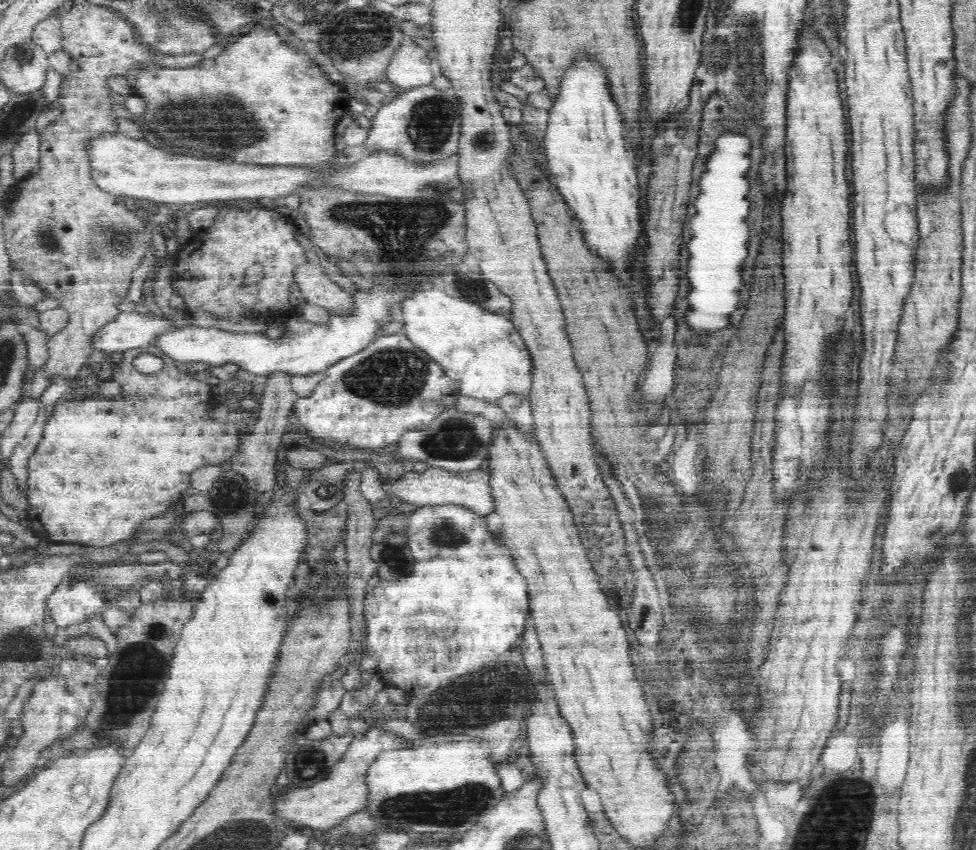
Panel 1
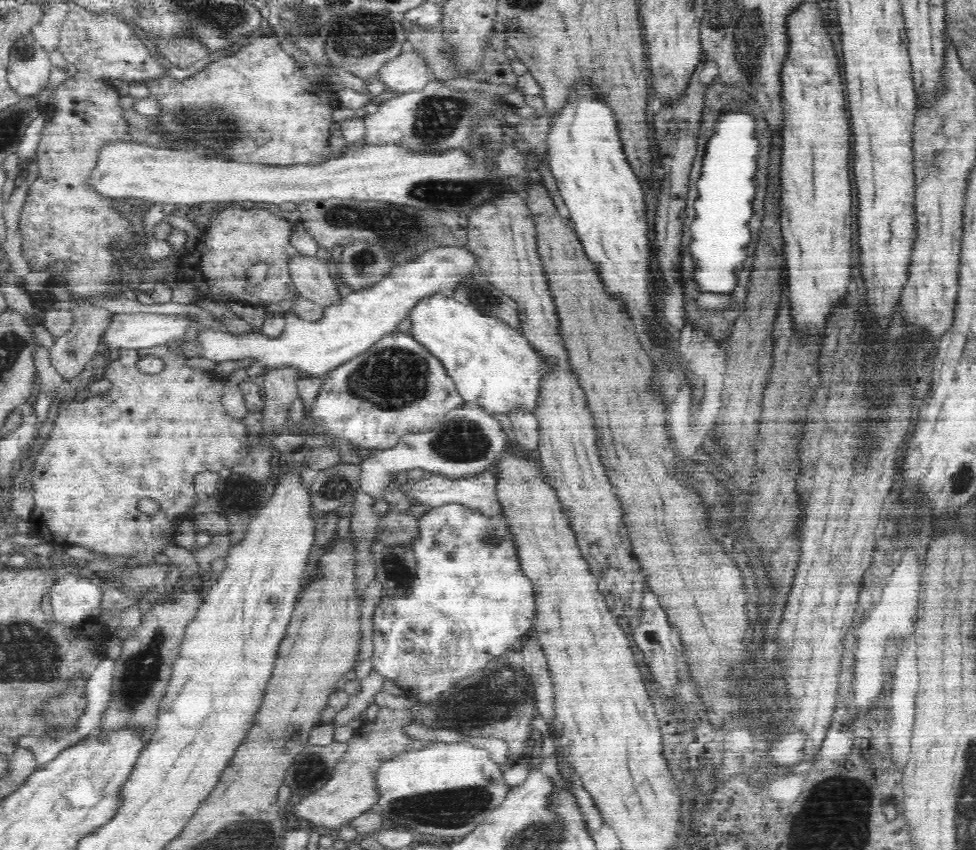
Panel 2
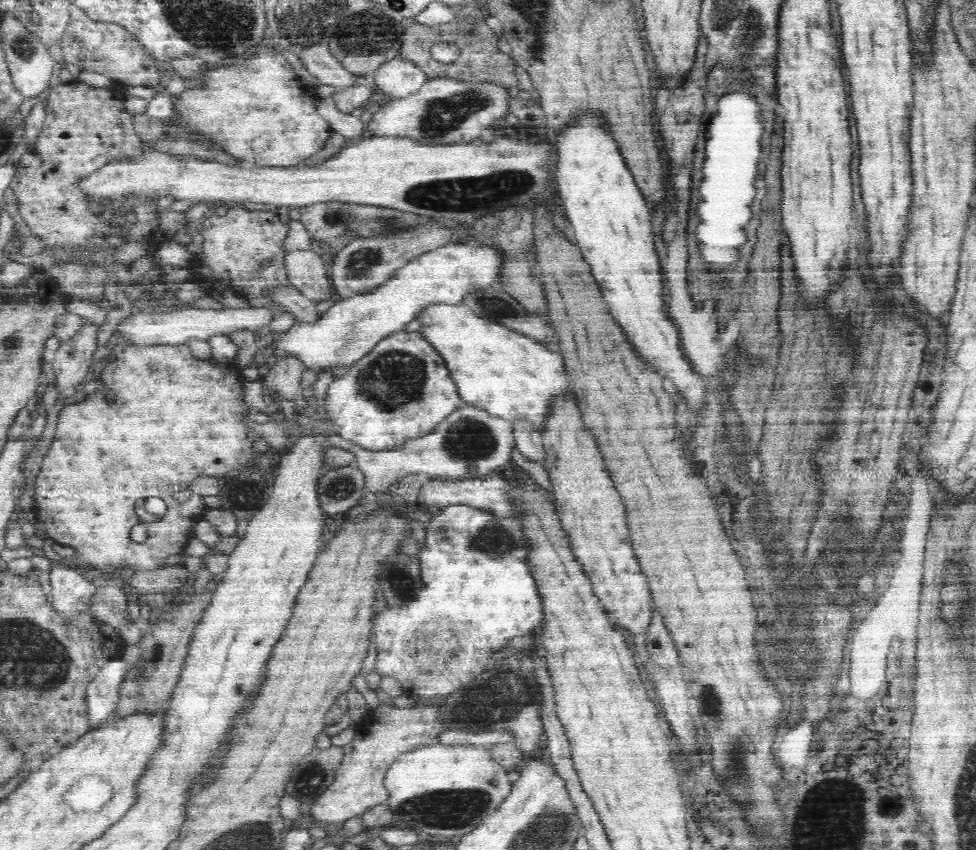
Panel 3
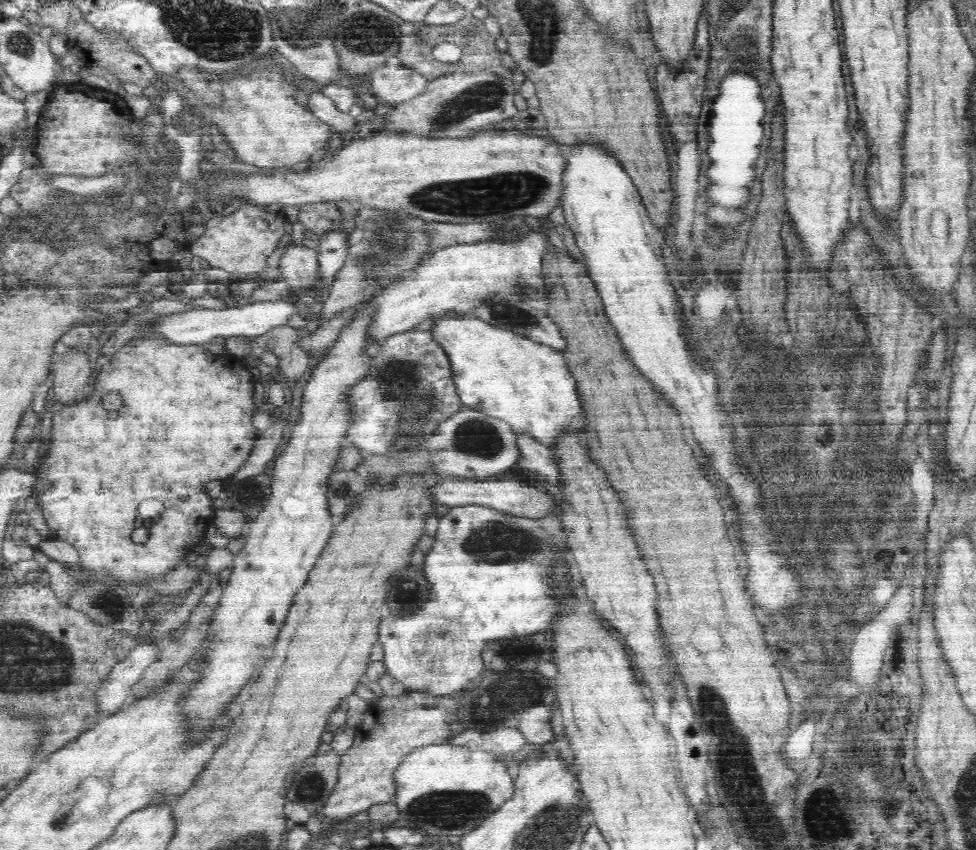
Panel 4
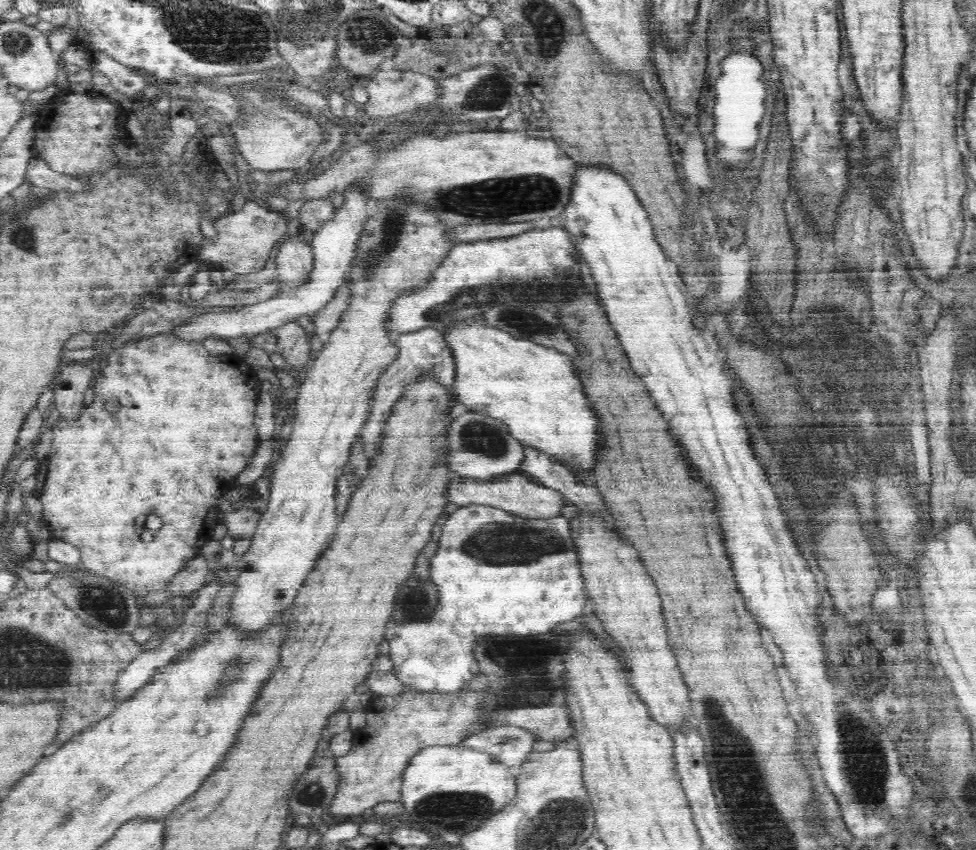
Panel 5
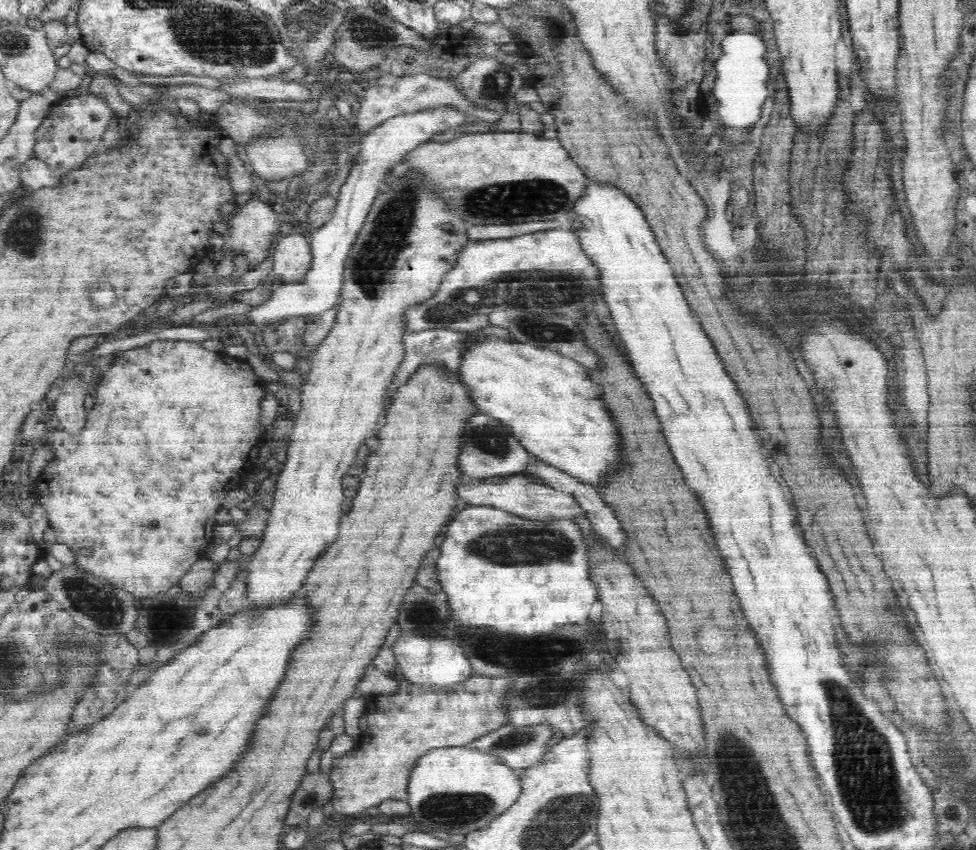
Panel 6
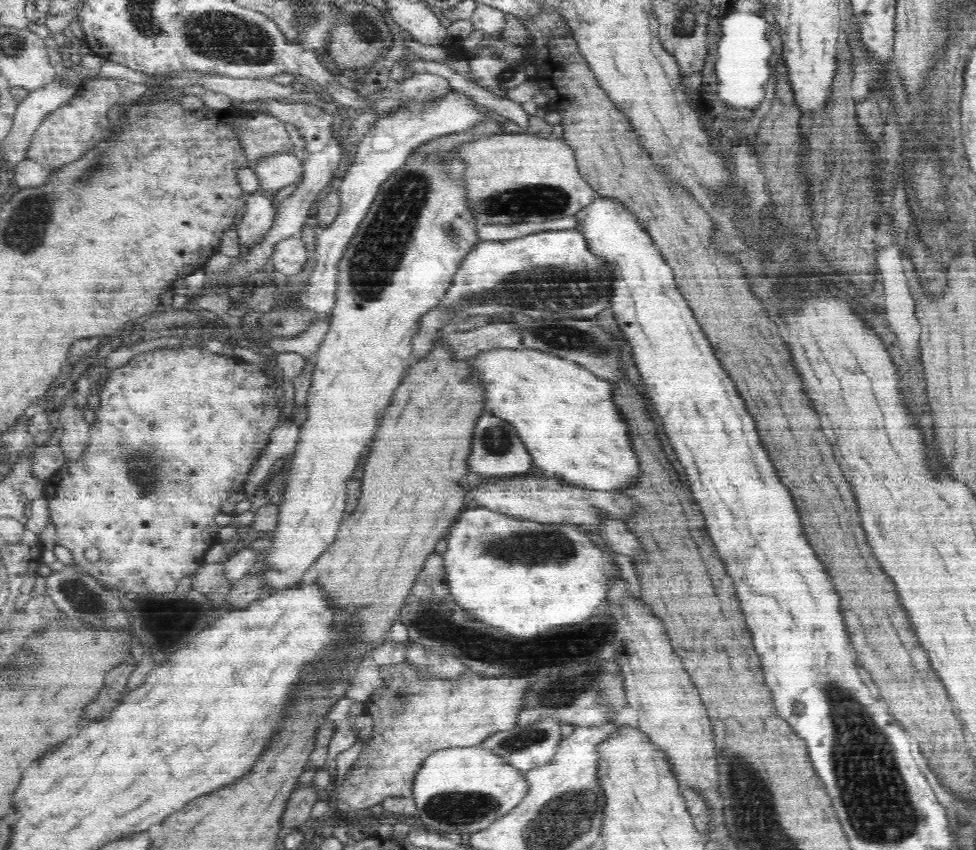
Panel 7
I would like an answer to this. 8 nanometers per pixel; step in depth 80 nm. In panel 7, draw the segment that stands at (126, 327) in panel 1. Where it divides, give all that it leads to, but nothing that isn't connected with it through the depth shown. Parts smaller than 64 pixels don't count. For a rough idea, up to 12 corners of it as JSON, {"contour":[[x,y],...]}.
{"contour":[[462,93],[380,117],[335,183],[306,282],[270,306],[330,313],[340,261],[418,147],[482,121]]}

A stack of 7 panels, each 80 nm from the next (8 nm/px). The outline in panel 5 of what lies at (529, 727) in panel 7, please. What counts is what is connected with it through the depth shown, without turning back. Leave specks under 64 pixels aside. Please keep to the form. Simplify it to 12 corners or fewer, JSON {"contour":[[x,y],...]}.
{"contour":[[510,725],[480,730],[462,746],[508,768],[532,752],[532,734]]}

